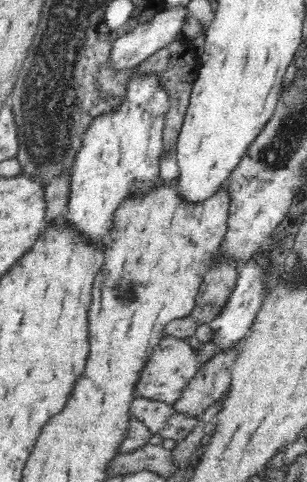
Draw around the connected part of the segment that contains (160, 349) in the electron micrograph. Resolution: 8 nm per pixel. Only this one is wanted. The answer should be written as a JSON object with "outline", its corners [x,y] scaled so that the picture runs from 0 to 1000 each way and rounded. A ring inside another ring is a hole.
{"outline":[[[564,693],[524,701],[521,714],[498,726],[485,753],[469,761],[446,801],[446,822],[531,830],[547,838],[570,836],[603,809],[603,801],[638,780],[648,780],[648,763],[658,747],[612,705],[580,701]]]}

